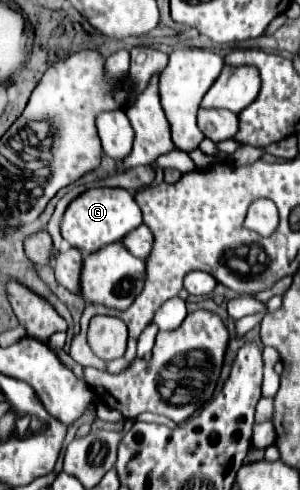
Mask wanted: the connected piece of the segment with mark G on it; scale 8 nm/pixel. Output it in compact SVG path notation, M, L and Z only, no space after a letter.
M93 188L77 196L67 206L61 222L61 234L73 248L85 254L93 254L111 242L121 242L129 232L141 226L141 222L141 208L137 206L131 192L123 188Z

